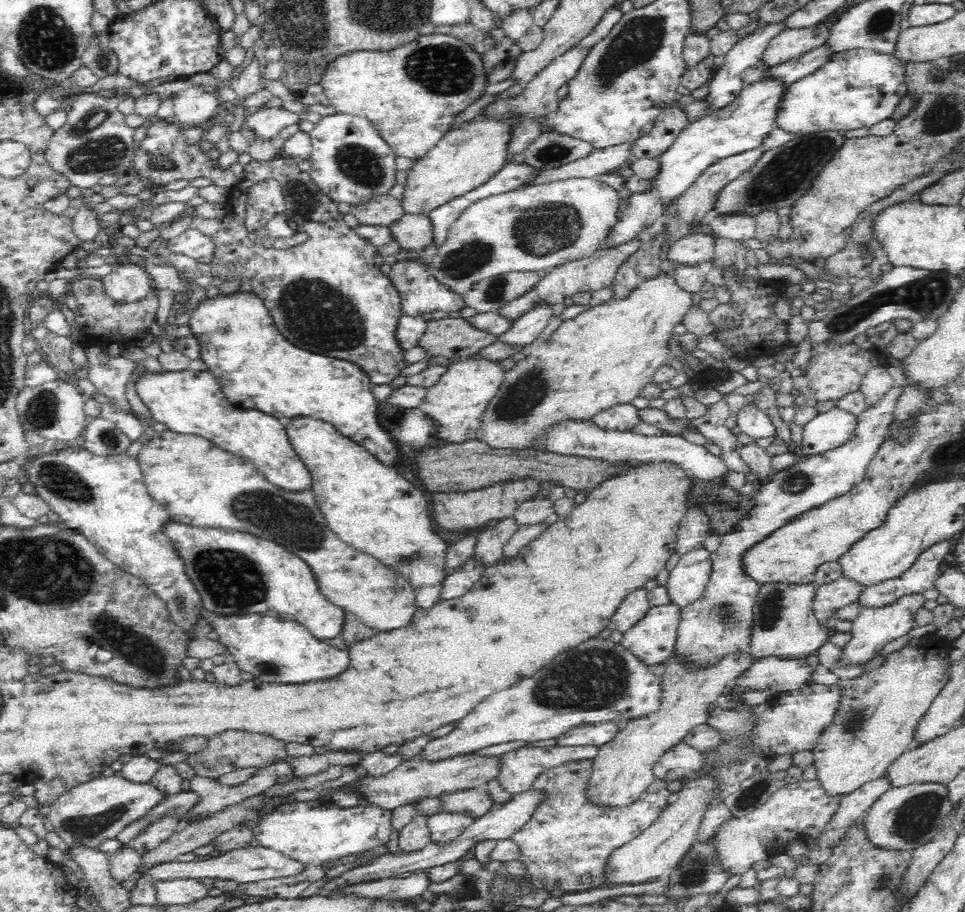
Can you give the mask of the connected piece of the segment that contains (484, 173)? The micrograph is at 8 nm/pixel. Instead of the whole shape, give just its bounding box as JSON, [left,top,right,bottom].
[402,108,520,214]

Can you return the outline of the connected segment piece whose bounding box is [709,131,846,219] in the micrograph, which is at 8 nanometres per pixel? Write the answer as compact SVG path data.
M833 131L810 132L799 135L782 147L764 152L754 166L718 189L709 218L730 219L744 216L752 219L766 212L774 211L777 214L782 208L792 210L798 200L808 192L816 175L830 162L831 156L834 156L845 140L843 134Z

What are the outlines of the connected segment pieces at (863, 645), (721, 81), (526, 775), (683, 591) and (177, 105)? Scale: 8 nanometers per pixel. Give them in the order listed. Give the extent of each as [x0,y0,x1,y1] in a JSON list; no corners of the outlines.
[[844,592,926,663],[697,19,788,120],[499,746,600,795],[667,546,713,608],[172,87,225,130]]

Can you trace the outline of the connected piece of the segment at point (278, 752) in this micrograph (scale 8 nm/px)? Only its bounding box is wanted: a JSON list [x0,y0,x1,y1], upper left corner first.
[182,730,287,779]

